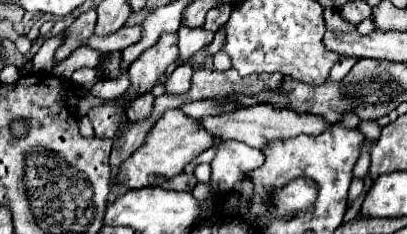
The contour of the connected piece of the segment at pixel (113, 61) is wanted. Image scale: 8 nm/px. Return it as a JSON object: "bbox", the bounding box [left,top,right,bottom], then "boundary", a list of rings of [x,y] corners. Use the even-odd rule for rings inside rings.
{"bbox":[97,52,121,78],"boundary":[[[121,52],[107,54],[107,62],[101,70],[97,70],[99,78],[119,78],[119,62],[121,62]]]}

